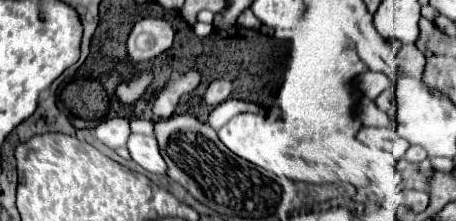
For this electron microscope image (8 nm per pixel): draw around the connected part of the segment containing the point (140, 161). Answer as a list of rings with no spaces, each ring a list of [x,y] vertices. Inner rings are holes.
[[[131,135],[127,149],[129,149],[133,161],[137,165],[141,165],[145,171],[157,173],[157,175],[163,175],[167,171],[167,165],[161,157],[161,151],[159,151],[155,137],[151,137],[151,135]]]

